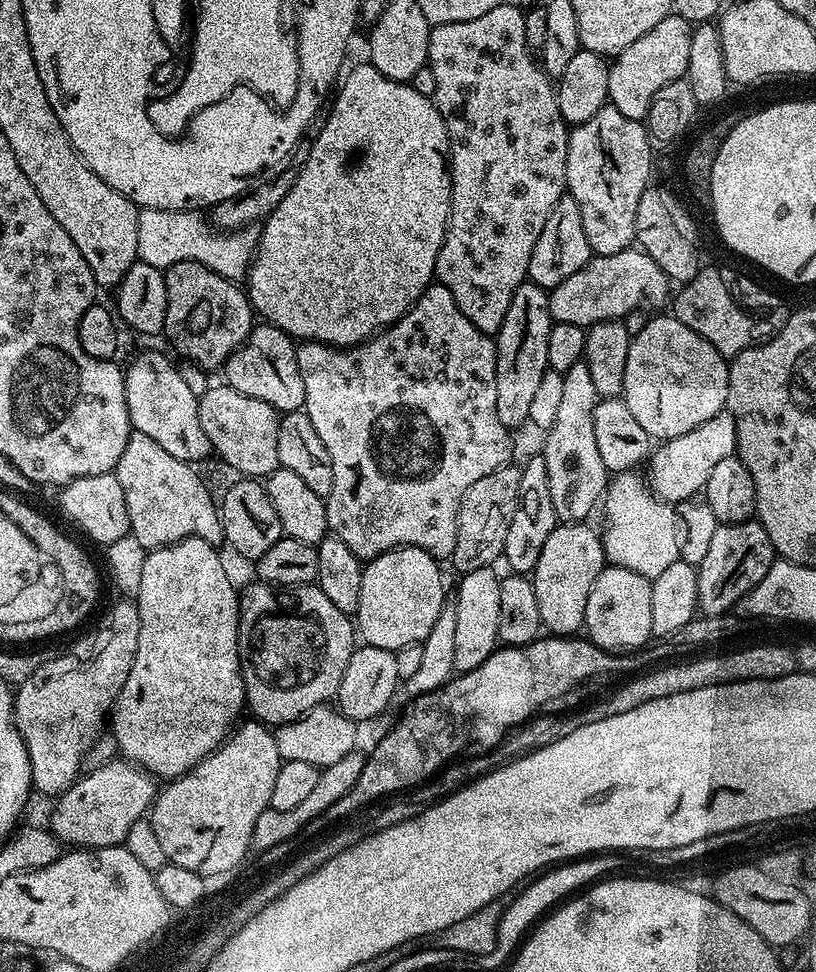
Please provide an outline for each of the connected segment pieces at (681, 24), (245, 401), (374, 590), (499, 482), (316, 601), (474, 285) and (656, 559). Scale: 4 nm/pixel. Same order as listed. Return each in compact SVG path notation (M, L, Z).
M670 14L662 18L654 30L646 30L638 42L630 42L626 50L615 56L608 65L608 104L616 108L618 114L643 121L650 110L650 102L654 102L654 94L658 94L662 86L670 86L670 82L681 79L687 73L692 29L689 21Z
M220 382L217 388L208 388L198 396L198 422L202 422L202 431L210 442L212 452L220 455L234 471L240 472L244 478L266 478L275 468L280 467L278 462L278 426L281 413L274 410L259 398L250 398L250 394L238 394L238 390L228 387L227 383Z
M411 546L391 548L364 564L362 594L358 594L358 606L354 624L364 644L375 648L398 651L411 644L420 644L446 603L444 576L440 573L441 561L426 550Z
M515 463L503 464L498 470L478 478L460 503L458 510L458 534L450 563L463 574L470 570L482 570L495 565L503 557L506 546L506 530L510 530L510 518L514 518L514 506L518 506L518 482L520 468Z
M255 582L239 593L240 598L240 669L244 679L247 711L269 726L289 724L319 704L328 704L340 689L346 662L358 644L349 613L338 610L315 583L277 586Z
M502 2L494 6L494 10L482 14L482 18L435 25L430 34L426 65L430 70L434 70L434 86L436 87L434 103L442 114L442 122L448 131L452 170L452 201L448 215L448 229L444 235L442 250L438 250L435 279L442 286L446 286L450 294L454 294L454 302L458 302L458 310L462 310L462 314L466 314L466 318L470 318L470 322L474 322L478 330L489 334L500 331L502 318L506 318L506 310L510 310L510 298L514 298L514 290L518 290L518 286L528 280L530 254L538 242L538 234L542 234L542 226L546 226L546 218L550 218L550 210L554 210L554 206L566 195L566 150L570 128L564 123L562 114L558 110L553 81L544 73L533 49L528 47L524 18L523 11L519 12L514 5Z
M639 471L617 472L611 477L608 490L602 497L602 512L603 508L604 559L609 565L625 567L651 578L662 574L670 562L680 559L673 505L652 495Z

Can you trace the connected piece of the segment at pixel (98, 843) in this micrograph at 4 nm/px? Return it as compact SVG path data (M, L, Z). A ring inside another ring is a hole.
M115 758L109 764L96 768L93 772L85 771L72 787L67 788L55 801L56 809L52 812L50 830L60 839L61 845L81 848L114 848L125 843L132 832L132 827L140 820L140 815L151 809L157 795L157 781L142 768L129 764L123 758Z

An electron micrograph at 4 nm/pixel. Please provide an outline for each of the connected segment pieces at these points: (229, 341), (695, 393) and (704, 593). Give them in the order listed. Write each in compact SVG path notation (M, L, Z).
M174 262L164 272L164 281L168 301L163 335L198 367L219 369L254 327L254 309L247 291L198 262Z
M675 315L656 316L645 323L644 329L635 333L630 346L630 354L626 354L626 378L622 399L630 406L630 414L638 421L638 426L646 430L653 441L663 442L670 438L678 438L678 434L687 434L694 426L702 426L714 414L725 411L728 403L728 366L729 361L706 342L690 326L676 319Z
M759 519L743 520L740 524L720 524L714 530L714 539L710 542L706 558L696 568L698 578L698 598L696 607L705 616L731 613L740 603L740 599L762 578L766 578L766 570L770 570L773 560L777 559L775 548L770 542L770 534L760 524Z

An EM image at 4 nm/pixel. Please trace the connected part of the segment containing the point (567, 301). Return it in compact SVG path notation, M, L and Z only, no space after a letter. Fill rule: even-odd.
M633 246L625 252L609 256L593 255L588 264L582 266L582 270L570 274L570 278L558 282L558 286L548 292L550 314L557 324L569 324L587 330L598 322L623 320L637 311L643 300L652 308L667 300L669 303L668 287L670 281L667 274L639 247Z

